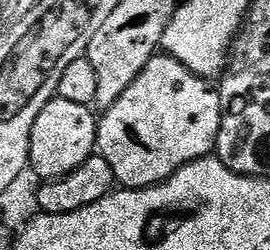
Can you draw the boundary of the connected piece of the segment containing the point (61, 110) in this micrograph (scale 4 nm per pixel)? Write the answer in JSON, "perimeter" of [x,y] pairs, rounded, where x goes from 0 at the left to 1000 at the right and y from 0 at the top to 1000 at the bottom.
{"perimeter":[[[200,392],[163,420],[159,452],[144,452],[144,468],[130,472],[107,568],[107,668],[141,700],[141,720],[230,716],[293,676],[293,660],[307,660],[307,644],[322,644],[333,620],[348,616],[367,476],[337,448],[330,428],[219,392]]]}

